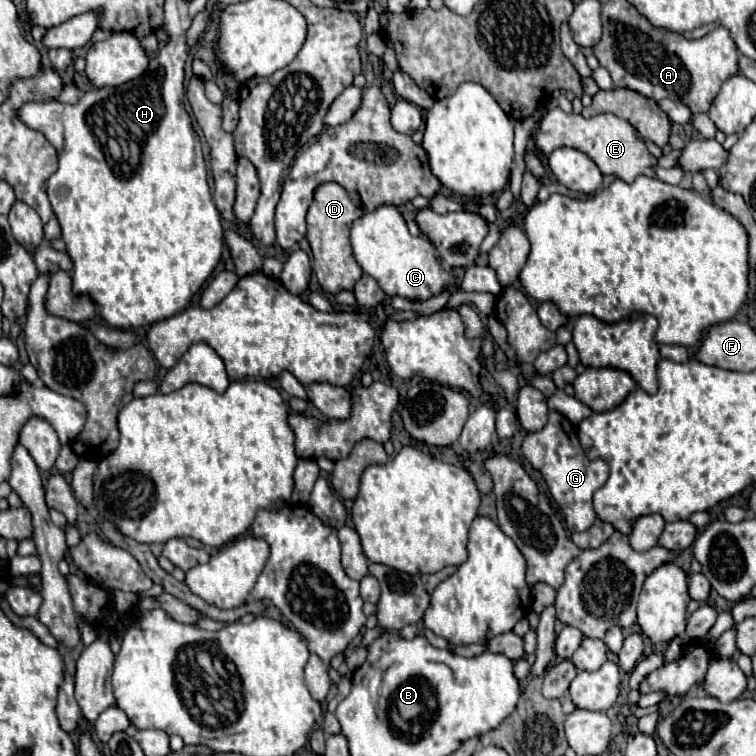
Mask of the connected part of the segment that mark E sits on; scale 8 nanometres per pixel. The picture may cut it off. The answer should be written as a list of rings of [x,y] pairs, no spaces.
[[[561,108],[547,110],[547,114],[539,122],[539,128],[531,136],[531,142],[535,152],[543,156],[549,156],[557,146],[569,146],[581,150],[597,164],[601,174],[615,174],[625,182],[633,182],[633,178],[641,174],[655,176],[657,160],[649,154],[645,144],[639,140],[633,126],[629,126],[629,122],[613,114],[597,114],[591,118],[583,118],[581,114],[567,114]]]

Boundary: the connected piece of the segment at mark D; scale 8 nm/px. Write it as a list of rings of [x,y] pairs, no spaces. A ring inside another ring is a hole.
[[[323,182],[313,192],[313,202],[307,212],[307,240],[313,252],[313,270],[325,292],[339,294],[341,290],[353,290],[361,278],[361,268],[353,258],[349,242],[349,230],[357,218],[363,216],[363,204],[357,192],[347,192],[337,182]]]

